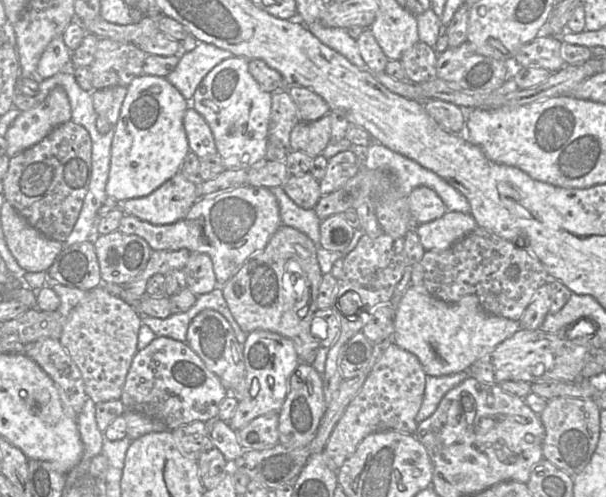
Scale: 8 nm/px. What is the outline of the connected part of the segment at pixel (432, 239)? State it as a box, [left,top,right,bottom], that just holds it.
[416,210,477,251]

